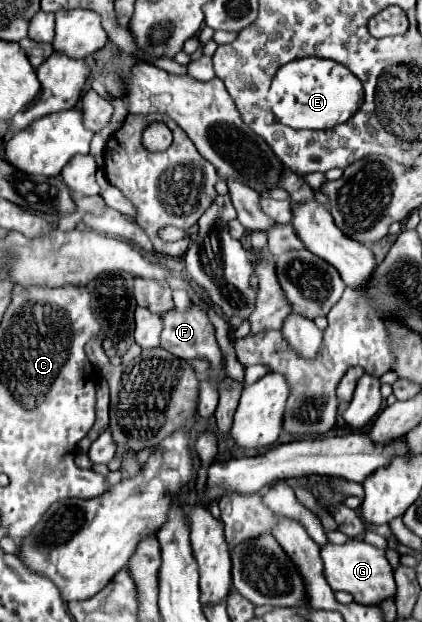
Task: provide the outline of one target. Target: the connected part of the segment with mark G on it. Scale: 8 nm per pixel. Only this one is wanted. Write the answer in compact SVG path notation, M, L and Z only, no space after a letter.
M349 538L345 544L327 542L325 546L321 546L321 560L327 584L335 592L343 590L353 594L355 602L359 604L379 604L381 600L395 596L393 568L385 556L385 550L379 550L361 538Z

